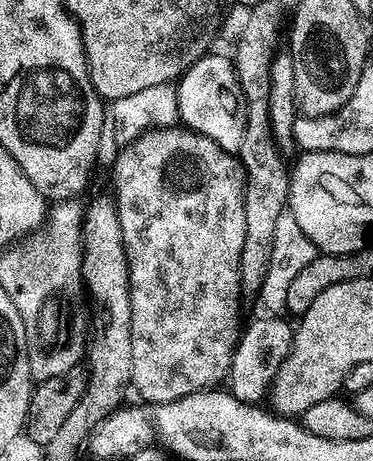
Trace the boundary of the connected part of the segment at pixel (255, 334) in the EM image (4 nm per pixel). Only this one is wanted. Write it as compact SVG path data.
M263 315L257 321L243 326L236 342L236 350L232 352L232 367L226 378L226 389L238 400L251 403L263 402L269 396L272 380L278 375L278 367L286 359L292 349L293 326L287 325L280 315Z

